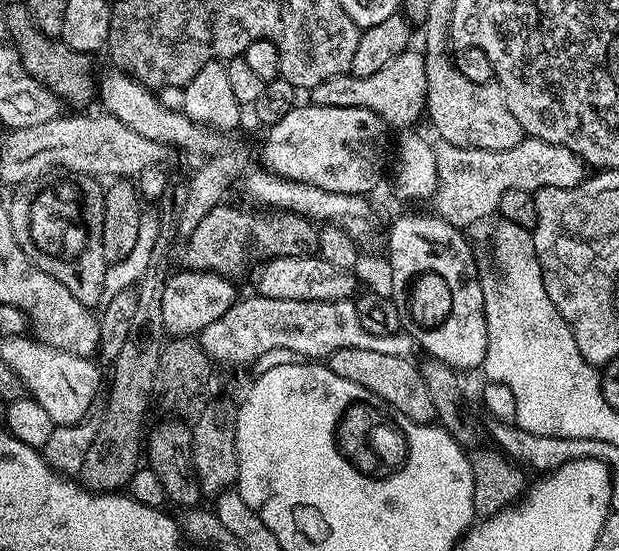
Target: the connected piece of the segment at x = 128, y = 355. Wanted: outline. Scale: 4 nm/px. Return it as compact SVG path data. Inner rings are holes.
M152 262L137 284L139 296L135 299L131 325L126 328L127 340L124 341L120 355L113 362L115 373L109 377L111 392L107 395L107 412L104 413L103 420L98 420L93 445L89 445L89 453L85 453L85 465L81 465L78 474L82 486L88 491L122 492L133 477L133 473L141 466L141 440L145 435L143 418L147 415L147 398L152 398L153 395L155 380L159 373L159 355L165 342L161 293L169 278L168 269L167 263Z

